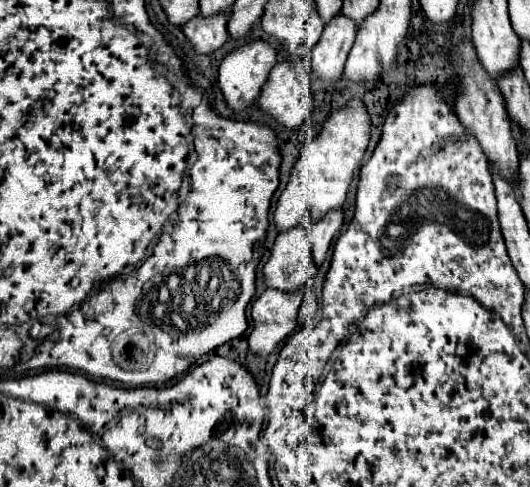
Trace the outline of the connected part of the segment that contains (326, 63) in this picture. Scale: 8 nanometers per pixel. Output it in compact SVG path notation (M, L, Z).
M342 16L332 18L324 28L322 38L312 50L312 74L326 84L340 80L354 38L354 22L346 22L346 18Z

